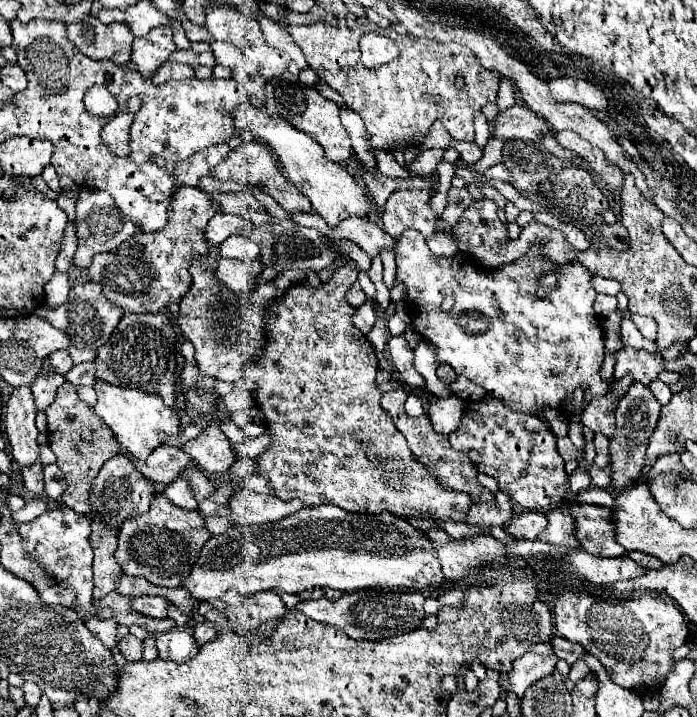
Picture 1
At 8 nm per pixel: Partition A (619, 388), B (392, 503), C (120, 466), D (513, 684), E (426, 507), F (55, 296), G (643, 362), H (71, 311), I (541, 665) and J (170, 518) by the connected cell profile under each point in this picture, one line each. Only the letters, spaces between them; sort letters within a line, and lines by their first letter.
A
B E
C
D I
F
G
H
J

